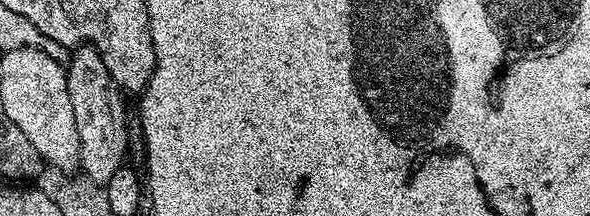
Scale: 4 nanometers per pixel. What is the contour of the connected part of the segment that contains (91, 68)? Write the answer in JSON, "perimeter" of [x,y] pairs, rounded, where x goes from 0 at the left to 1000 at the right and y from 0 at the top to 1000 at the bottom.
{"perimeter":[[[149,213],[132,218],[115,264],[110,356],[114,435],[120,435],[120,509],[127,509],[127,593],[134,602],[136,792],[142,829],[175,861],[188,806],[214,755],[212,722],[219,704],[220,597],[212,593],[214,449],[188,361],[181,287],[175,287],[171,255]]]}

